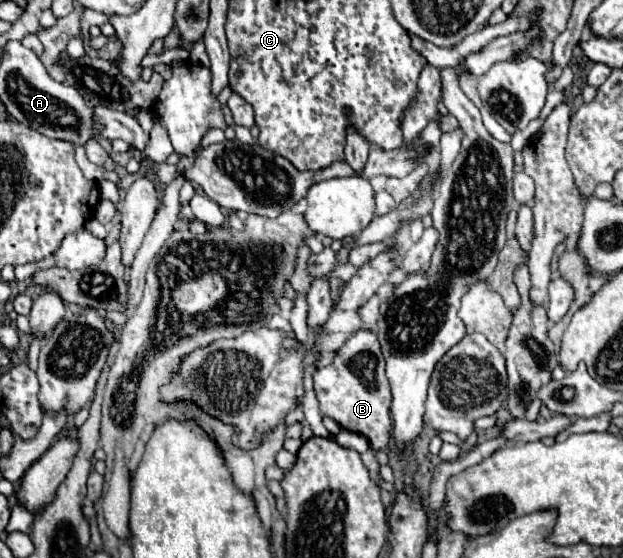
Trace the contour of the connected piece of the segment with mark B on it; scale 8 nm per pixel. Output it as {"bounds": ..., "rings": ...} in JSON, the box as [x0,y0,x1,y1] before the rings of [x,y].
{"bounds":[314,332,392,450],"rings":[[[356,332],[346,344],[344,348],[340,348],[338,356],[334,358],[334,362],[326,368],[318,368],[314,372],[314,392],[316,398],[320,402],[320,410],[324,416],[336,420],[342,428],[362,434],[368,438],[370,446],[374,450],[384,450],[388,440],[390,440],[390,430],[392,430],[392,420],[388,418],[388,406],[392,402],[390,396],[390,382],[384,374],[384,356],[380,352],[380,344],[378,344],[378,336],[372,332]]]}

